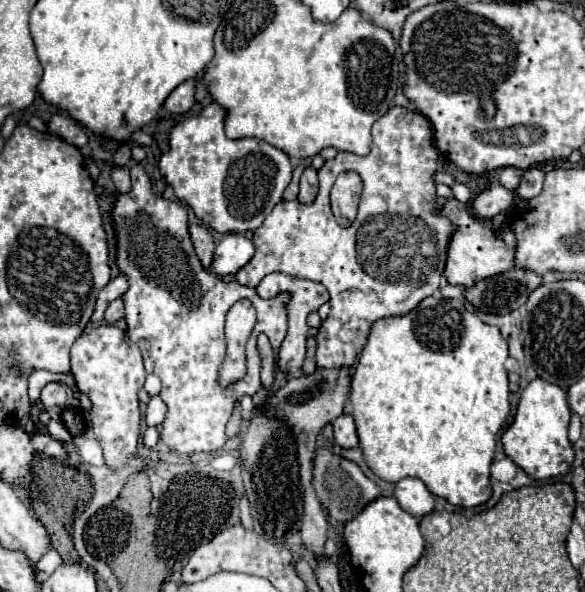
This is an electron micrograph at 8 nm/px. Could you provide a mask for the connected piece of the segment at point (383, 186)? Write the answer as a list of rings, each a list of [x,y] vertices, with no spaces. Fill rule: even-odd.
[[[393,106],[389,114],[385,114],[373,124],[373,144],[367,156],[339,152],[335,160],[325,162],[325,166],[319,170],[319,194],[313,204],[301,204],[297,200],[295,202],[281,200],[271,210],[271,214],[265,216],[263,224],[255,230],[253,236],[255,256],[235,274],[235,280],[239,284],[257,288],[257,284],[267,274],[285,272],[297,278],[321,282],[329,290],[331,312],[317,332],[317,368],[331,368],[331,370],[347,368],[349,374],[353,374],[359,362],[357,356],[367,340],[369,326],[375,320],[387,316],[405,316],[423,298],[439,290],[447,262],[449,240],[457,232],[457,226],[453,226],[453,222],[441,216],[435,208],[433,190],[437,190],[435,174],[439,170],[443,170],[443,166],[439,164],[439,150],[433,144],[433,128],[429,120],[411,108]],[[347,170],[359,172],[363,180],[363,198],[359,204],[357,220],[349,228],[341,228],[329,206],[329,190],[332,189],[337,176]],[[413,190],[419,190],[419,194],[415,194],[415,200],[419,196],[419,200],[425,202],[415,202],[413,206]],[[413,268],[417,270],[417,278],[421,282],[413,282]]]

